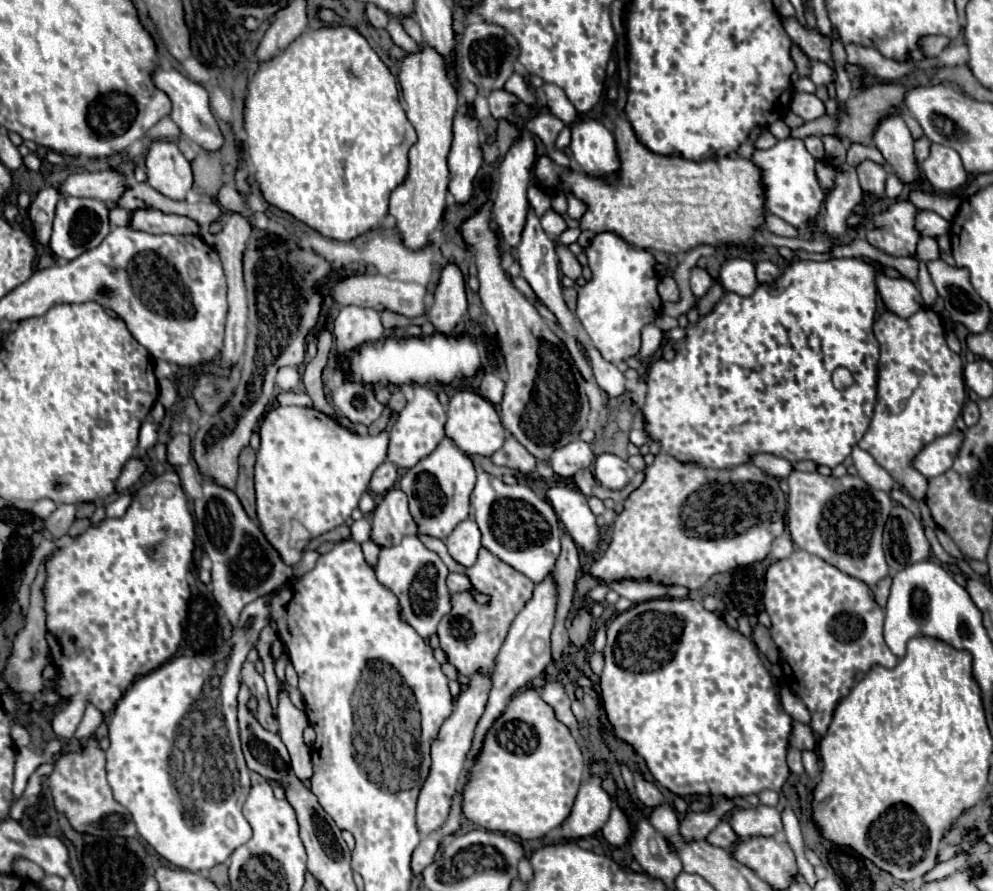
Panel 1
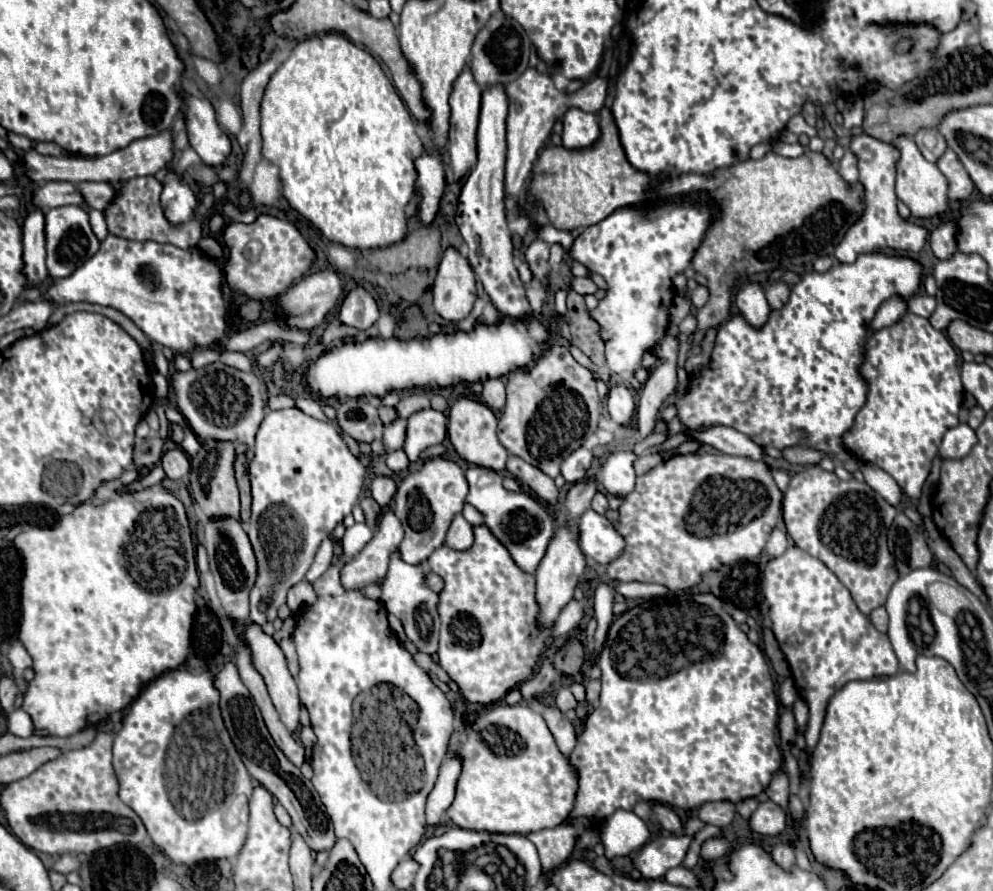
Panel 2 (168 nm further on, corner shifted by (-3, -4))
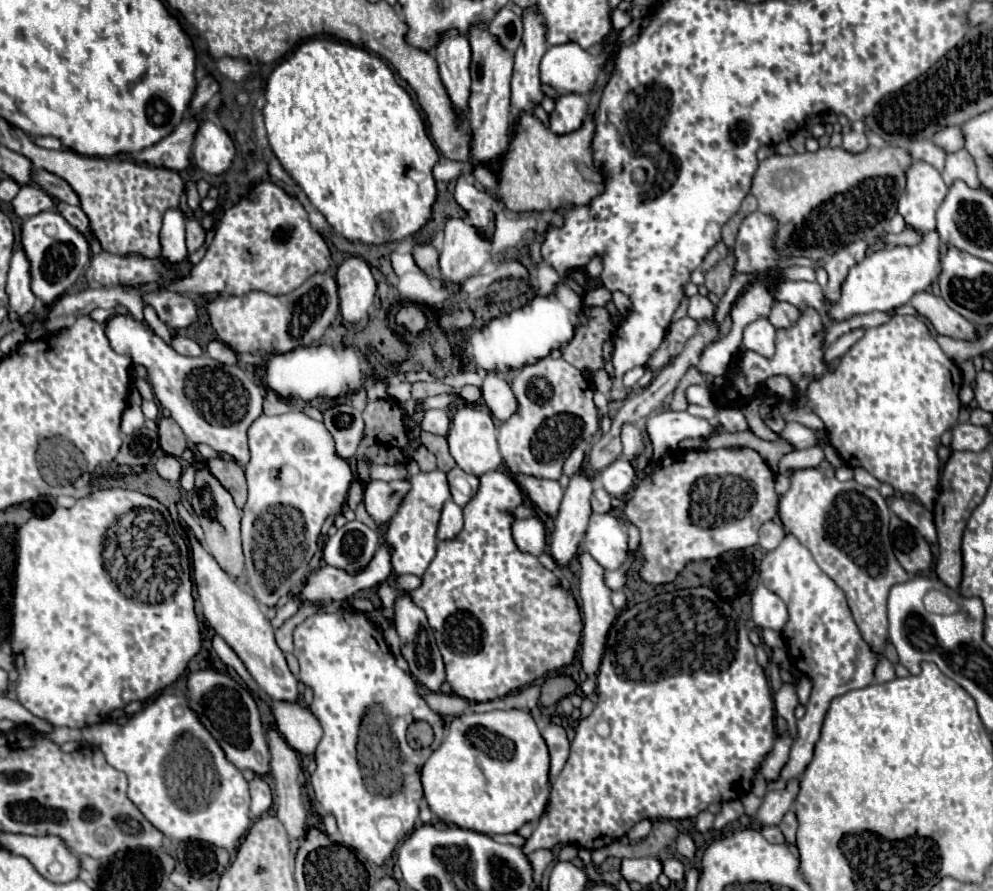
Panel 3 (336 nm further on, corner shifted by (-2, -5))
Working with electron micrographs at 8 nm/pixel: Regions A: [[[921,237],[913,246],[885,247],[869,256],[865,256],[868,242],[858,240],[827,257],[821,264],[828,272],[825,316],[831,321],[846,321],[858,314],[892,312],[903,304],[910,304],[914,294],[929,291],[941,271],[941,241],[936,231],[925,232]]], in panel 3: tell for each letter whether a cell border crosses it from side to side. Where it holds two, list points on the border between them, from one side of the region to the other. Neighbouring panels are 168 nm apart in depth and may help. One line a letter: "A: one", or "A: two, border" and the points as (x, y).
A: two, border (865, 256), (847, 273), (841, 283), (837, 301), (832, 304), (826, 304)

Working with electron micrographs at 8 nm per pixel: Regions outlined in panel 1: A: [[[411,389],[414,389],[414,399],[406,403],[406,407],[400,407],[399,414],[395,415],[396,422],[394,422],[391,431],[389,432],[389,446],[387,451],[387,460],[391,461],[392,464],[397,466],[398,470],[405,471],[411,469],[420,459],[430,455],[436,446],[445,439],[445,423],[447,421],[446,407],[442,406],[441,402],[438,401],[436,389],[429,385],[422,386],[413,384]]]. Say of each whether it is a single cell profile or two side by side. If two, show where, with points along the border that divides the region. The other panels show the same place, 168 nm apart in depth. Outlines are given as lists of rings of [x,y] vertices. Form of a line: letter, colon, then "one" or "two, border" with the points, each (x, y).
A: one

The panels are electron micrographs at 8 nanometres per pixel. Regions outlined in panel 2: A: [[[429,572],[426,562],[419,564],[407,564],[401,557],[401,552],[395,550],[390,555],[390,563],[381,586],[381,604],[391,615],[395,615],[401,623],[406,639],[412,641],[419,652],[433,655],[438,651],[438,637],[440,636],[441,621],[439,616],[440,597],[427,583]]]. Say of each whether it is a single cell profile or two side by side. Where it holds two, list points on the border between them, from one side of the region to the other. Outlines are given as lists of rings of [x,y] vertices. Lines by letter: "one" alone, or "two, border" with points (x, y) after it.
A: one

